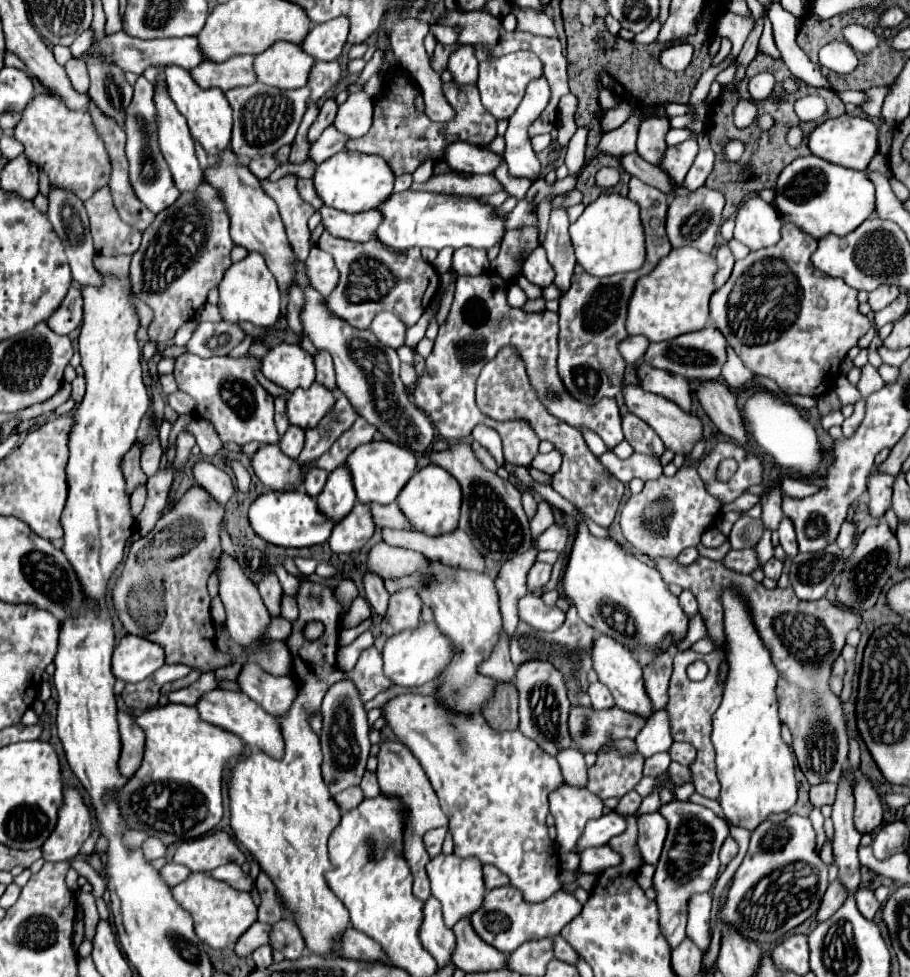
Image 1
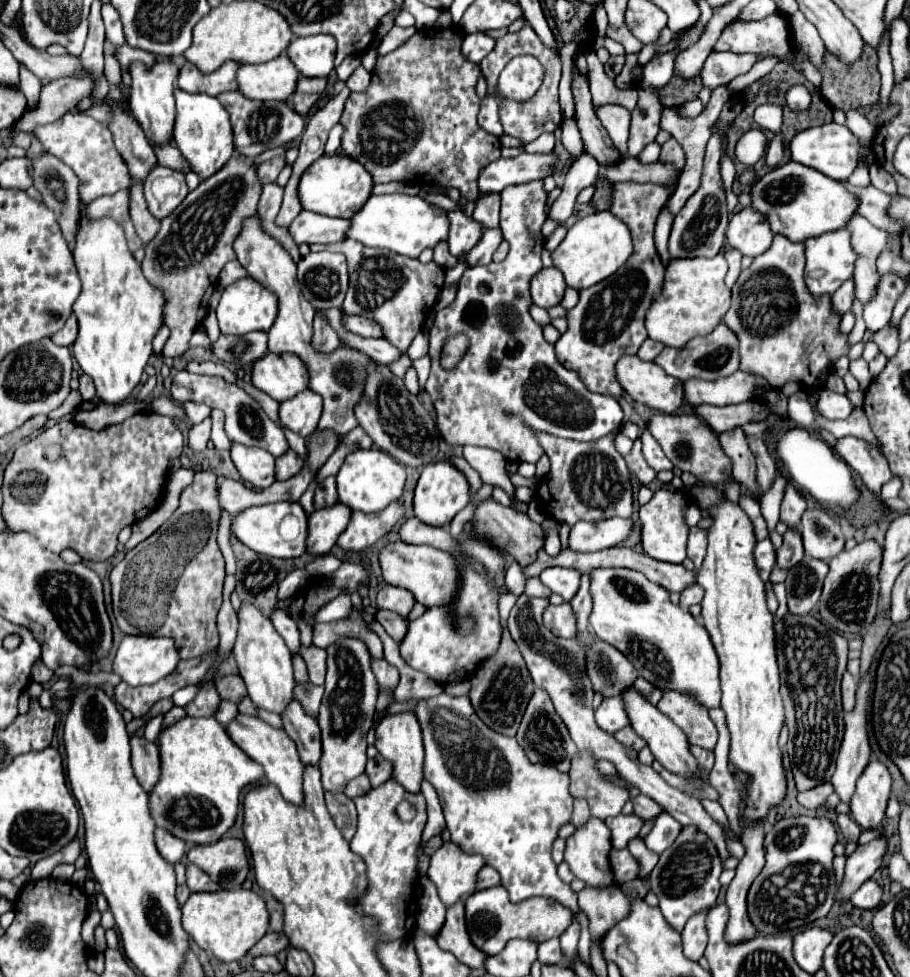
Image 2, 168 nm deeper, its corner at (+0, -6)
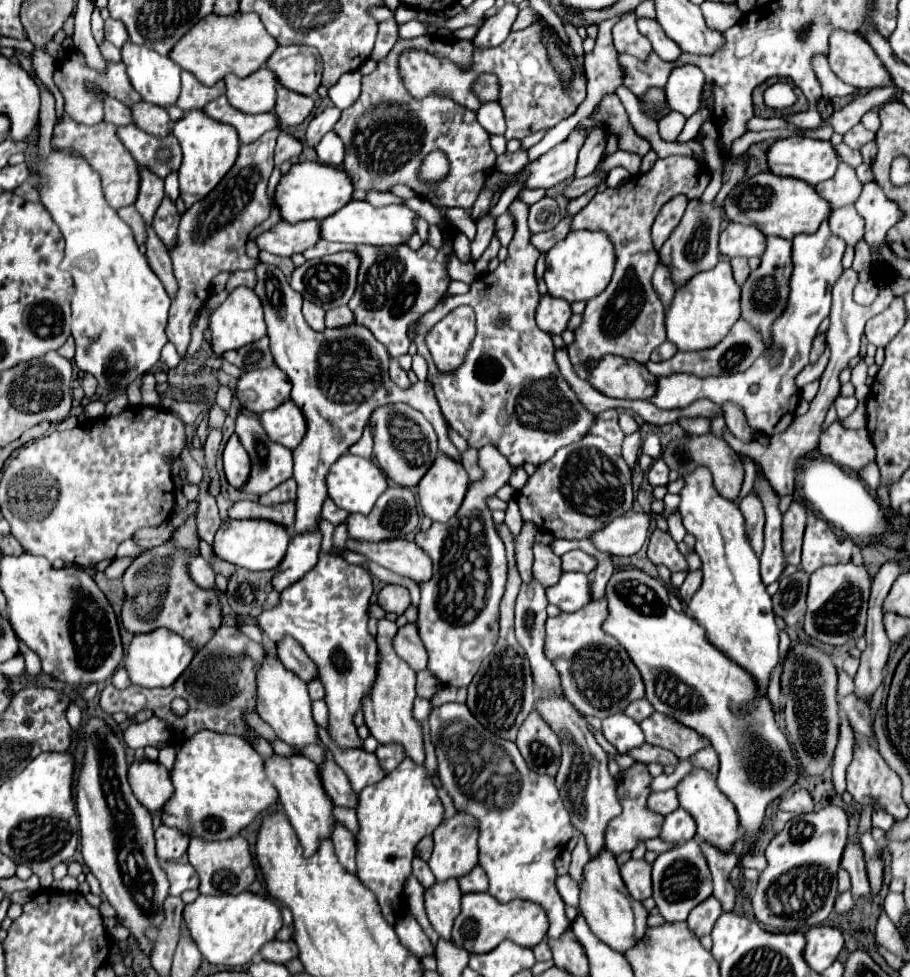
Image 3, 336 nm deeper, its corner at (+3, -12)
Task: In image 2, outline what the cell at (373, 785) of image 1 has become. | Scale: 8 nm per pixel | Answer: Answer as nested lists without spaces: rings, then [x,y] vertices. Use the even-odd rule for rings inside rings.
[[[380,754],[366,764],[366,776],[370,778],[372,788],[384,784],[390,778],[390,762],[386,762]]]

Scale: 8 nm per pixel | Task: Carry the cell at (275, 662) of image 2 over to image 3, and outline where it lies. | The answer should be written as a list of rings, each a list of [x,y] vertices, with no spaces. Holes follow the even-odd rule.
[[[265,654],[265,662],[261,664],[257,676],[257,688],[259,688],[257,712],[277,732],[277,736],[283,742],[287,742],[295,752],[299,752],[307,744],[319,742],[319,728],[317,722],[313,720],[311,698],[307,692],[307,684],[303,684],[303,680],[291,676],[291,672],[287,672],[287,668],[283,668],[283,664],[277,658]]]

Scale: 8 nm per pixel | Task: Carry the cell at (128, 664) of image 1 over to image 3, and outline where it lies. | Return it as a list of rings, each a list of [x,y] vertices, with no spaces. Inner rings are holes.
[[[157,628],[153,632],[133,636],[129,644],[129,652],[125,656],[125,668],[133,684],[139,684],[145,688],[169,686],[169,684],[175,684],[175,680],[185,672],[193,656],[195,656],[195,648],[189,642],[185,642],[179,634],[167,628]]]

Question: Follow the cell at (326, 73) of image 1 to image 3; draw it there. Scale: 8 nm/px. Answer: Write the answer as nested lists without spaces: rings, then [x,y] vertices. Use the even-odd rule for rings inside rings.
[[[281,86],[277,88],[277,102],[275,102],[275,116],[279,120],[279,128],[285,126],[299,126],[313,110],[315,102],[307,96],[299,96],[295,92],[287,92]]]

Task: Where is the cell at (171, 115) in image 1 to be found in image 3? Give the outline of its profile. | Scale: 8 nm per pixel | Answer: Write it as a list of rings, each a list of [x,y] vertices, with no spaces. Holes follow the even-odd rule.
[[[127,40],[121,48],[121,60],[127,66],[127,74],[131,78],[133,88],[143,96],[145,102],[157,104],[161,108],[165,108],[167,104],[175,104],[175,100],[179,96],[181,68],[173,60],[169,60],[169,56],[161,56],[155,50],[147,48],[147,46],[137,46],[137,44]]]

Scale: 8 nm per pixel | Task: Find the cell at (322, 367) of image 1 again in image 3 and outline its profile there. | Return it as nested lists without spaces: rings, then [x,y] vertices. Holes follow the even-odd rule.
[[[303,300],[303,316],[307,320],[307,324],[313,328],[313,330],[323,330],[325,324],[323,324],[323,316],[325,316],[325,310],[319,308],[317,304],[313,304],[311,300]]]

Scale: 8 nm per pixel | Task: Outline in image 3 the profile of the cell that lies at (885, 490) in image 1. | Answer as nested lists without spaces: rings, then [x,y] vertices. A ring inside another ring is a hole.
[[[833,422],[819,438],[821,456],[829,458],[837,466],[859,470],[875,460],[875,446],[867,430],[847,430],[839,422]]]

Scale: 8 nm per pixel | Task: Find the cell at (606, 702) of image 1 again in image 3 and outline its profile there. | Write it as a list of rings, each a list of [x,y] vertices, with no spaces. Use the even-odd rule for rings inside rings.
[[[621,712],[615,716],[609,716],[603,720],[603,736],[621,752],[629,752],[631,748],[639,748],[645,742],[643,730],[637,722],[633,722],[629,716],[623,716]]]

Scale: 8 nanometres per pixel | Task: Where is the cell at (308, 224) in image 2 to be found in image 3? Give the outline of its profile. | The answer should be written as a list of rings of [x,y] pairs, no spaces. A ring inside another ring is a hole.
[[[281,220],[267,232],[261,232],[255,244],[259,246],[259,250],[265,250],[277,256],[291,256],[297,252],[305,252],[309,246],[317,244],[317,240],[319,240],[317,220],[307,220],[299,224],[285,224]]]

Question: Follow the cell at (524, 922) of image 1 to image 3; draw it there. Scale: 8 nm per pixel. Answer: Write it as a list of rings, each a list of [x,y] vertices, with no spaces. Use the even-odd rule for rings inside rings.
[[[475,892],[475,894],[463,894],[461,898],[461,912],[455,918],[451,940],[455,946],[467,948],[467,952],[481,954],[481,952],[491,952],[499,942],[511,940],[519,946],[533,948],[541,940],[545,940],[549,928],[549,920],[539,908],[539,904],[531,904],[525,900],[511,900],[507,904],[497,902],[489,892]]]

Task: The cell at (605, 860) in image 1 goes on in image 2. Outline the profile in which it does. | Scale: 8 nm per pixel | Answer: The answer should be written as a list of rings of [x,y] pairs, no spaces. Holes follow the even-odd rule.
[[[626,848],[610,850],[608,860],[610,860],[610,868],[612,868],[616,884],[624,884],[638,878],[638,862],[632,858],[632,854]]]

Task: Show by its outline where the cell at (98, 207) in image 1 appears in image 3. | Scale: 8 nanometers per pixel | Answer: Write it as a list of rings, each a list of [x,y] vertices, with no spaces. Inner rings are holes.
[[[125,206],[125,208],[119,210],[119,216],[121,216],[121,218],[131,226],[131,230],[135,232],[137,244],[143,246],[143,244],[145,244],[145,238],[147,238],[147,230],[145,230],[145,222],[143,222],[143,218],[139,216],[137,208],[135,208],[135,206]]]

